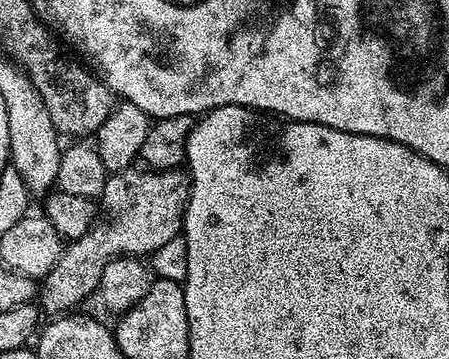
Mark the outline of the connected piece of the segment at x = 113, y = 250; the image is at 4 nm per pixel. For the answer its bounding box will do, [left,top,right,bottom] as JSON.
[41,167,190,315]

